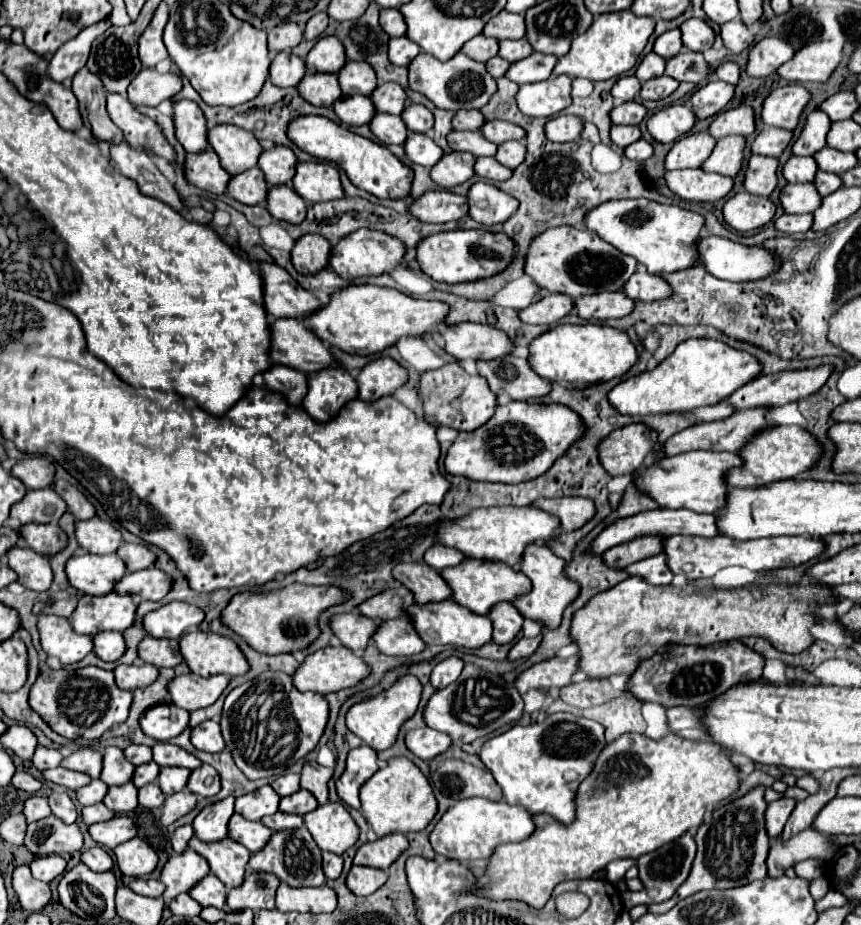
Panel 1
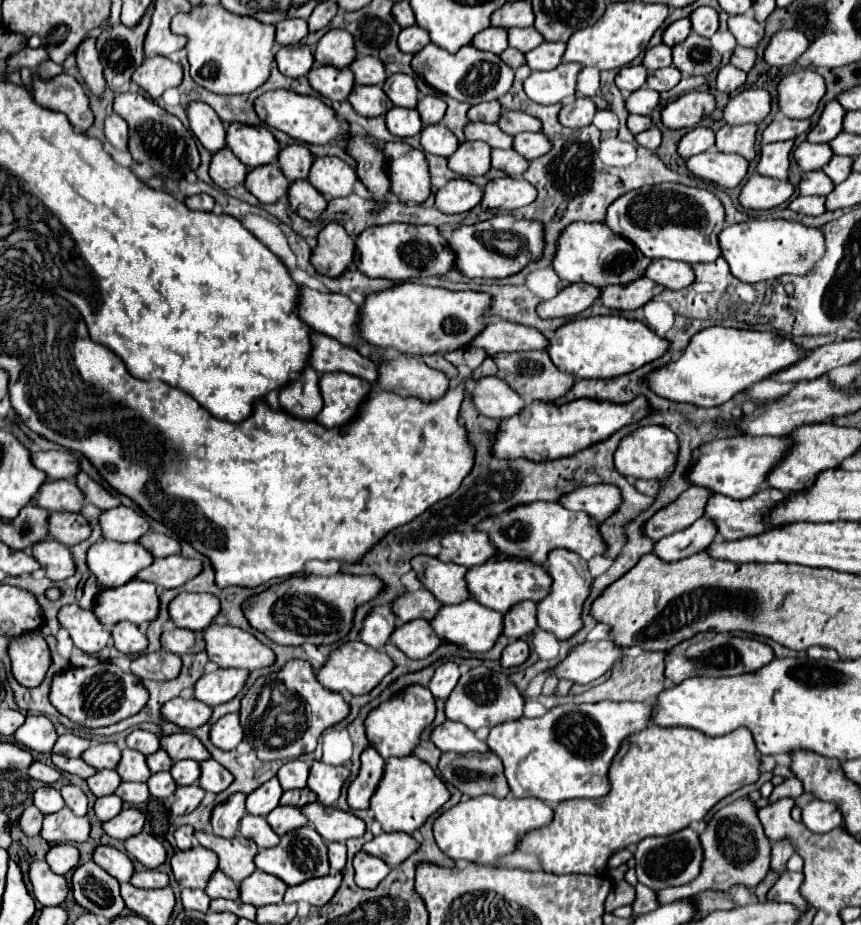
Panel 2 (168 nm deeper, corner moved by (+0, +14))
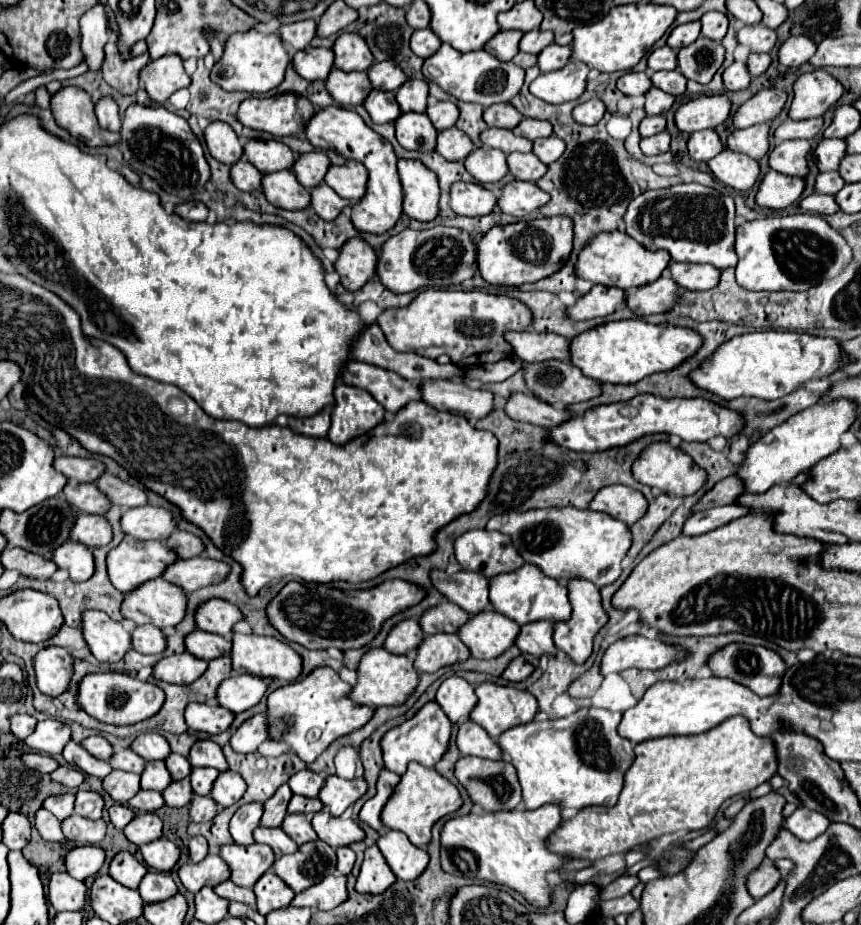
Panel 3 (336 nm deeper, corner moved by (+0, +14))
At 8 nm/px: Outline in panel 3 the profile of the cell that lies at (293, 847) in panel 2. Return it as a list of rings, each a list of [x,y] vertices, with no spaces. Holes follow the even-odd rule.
[[[314,840],[312,844],[302,844],[298,852],[278,858],[272,868],[298,894],[298,892],[302,892],[302,890],[318,884],[326,876],[336,874],[336,850],[332,846],[328,846],[326,842],[322,842],[322,840]]]

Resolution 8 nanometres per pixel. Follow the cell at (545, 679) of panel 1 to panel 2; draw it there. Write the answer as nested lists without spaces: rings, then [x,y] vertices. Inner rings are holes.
[[[610,640],[582,642],[570,648],[566,658],[556,668],[552,668],[550,674],[572,680],[576,684],[590,684],[606,670],[610,670],[610,666],[620,658],[620,654],[622,650],[616,648]]]

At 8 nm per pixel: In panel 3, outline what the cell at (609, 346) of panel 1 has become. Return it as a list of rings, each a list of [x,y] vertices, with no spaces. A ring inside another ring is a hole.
[[[620,320],[608,322],[584,332],[572,340],[572,364],[578,366],[584,376],[602,384],[636,384],[638,380],[678,368],[684,360],[694,356],[702,346],[702,336],[692,328],[648,324],[644,320]]]

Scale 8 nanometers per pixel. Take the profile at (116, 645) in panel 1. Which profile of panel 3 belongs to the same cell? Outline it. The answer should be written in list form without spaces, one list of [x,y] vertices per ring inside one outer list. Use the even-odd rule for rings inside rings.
[[[138,626],[132,634],[132,646],[140,654],[162,654],[168,648],[166,634],[156,626]]]

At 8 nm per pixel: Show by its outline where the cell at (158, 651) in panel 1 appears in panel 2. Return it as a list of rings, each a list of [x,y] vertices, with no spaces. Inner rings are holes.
[[[184,628],[164,630],[162,636],[160,636],[160,644],[162,644],[162,650],[174,652],[178,656],[182,656],[182,654],[196,654],[196,652],[204,650],[202,632],[184,630]]]

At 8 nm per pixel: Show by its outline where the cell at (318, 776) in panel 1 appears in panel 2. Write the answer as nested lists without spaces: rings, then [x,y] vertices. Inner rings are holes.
[[[314,760],[308,774],[308,788],[316,792],[318,802],[332,806],[338,800],[340,788],[348,778],[348,774],[350,770],[344,766],[330,766],[324,764],[322,760]]]

